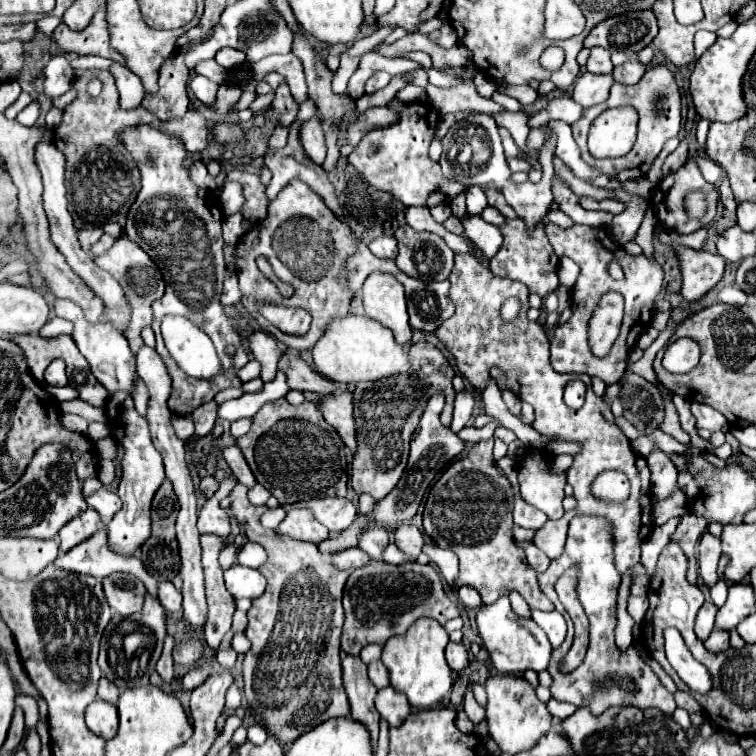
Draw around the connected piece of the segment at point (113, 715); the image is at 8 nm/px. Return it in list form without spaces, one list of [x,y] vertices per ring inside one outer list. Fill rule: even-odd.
[[[96,699],[94,703],[90,703],[86,707],[86,725],[92,733],[96,733],[104,739],[112,739],[118,729],[116,705],[104,703],[102,699]]]

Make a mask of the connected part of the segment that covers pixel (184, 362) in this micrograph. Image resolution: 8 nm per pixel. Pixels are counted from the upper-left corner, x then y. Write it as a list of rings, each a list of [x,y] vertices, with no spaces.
[[[172,315],[164,317],[162,337],[170,355],[186,375],[208,379],[212,373],[220,371],[220,361],[210,337],[192,321]]]

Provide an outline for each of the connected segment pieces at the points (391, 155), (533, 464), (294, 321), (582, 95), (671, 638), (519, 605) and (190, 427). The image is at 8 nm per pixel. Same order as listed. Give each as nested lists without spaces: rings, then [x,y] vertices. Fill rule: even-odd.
[[[394,99],[392,105],[400,107],[400,121],[396,125],[366,133],[356,149],[348,155],[348,161],[366,177],[374,189],[390,193],[406,207],[426,205],[430,195],[436,193],[442,183],[446,183],[440,165],[428,157],[428,147],[438,125],[438,113],[434,107],[424,103],[406,105]]]
[[[534,449],[526,451],[526,457],[520,461],[518,467],[518,481],[520,495],[526,503],[544,511],[550,519],[560,519],[564,515],[562,499],[566,473],[552,475],[548,471],[548,461],[542,459],[538,451]]]
[[[260,305],[260,313],[284,333],[304,335],[310,327],[310,315],[304,309],[290,309],[278,305]]]
[[[584,73],[576,79],[572,97],[582,107],[592,107],[598,103],[604,103],[608,99],[608,91],[612,85],[612,75],[594,75]]]
[[[668,627],[668,629],[664,631],[666,657],[668,657],[670,665],[674,667],[674,671],[678,673],[678,677],[680,677],[692,691],[708,693],[708,687],[712,687],[708,669],[690,655],[688,647],[684,645],[684,639],[676,639],[676,637],[682,637],[680,631],[676,631],[676,629],[672,629],[672,627]]]
[[[510,593],[508,597],[510,597],[510,603],[512,603],[512,611],[518,617],[530,617],[530,609],[528,609],[528,605],[524,603],[524,599],[518,593]]]
[[[174,415],[172,417],[172,425],[174,425],[174,431],[176,431],[176,435],[180,439],[184,439],[184,441],[192,439],[192,435],[194,435],[194,421],[192,421],[190,415]]]

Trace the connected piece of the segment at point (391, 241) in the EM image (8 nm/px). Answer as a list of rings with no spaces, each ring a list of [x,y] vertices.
[[[380,235],[380,237],[376,237],[376,239],[370,243],[370,251],[372,251],[376,257],[394,259],[394,257],[398,255],[398,241],[396,241],[394,237]]]

